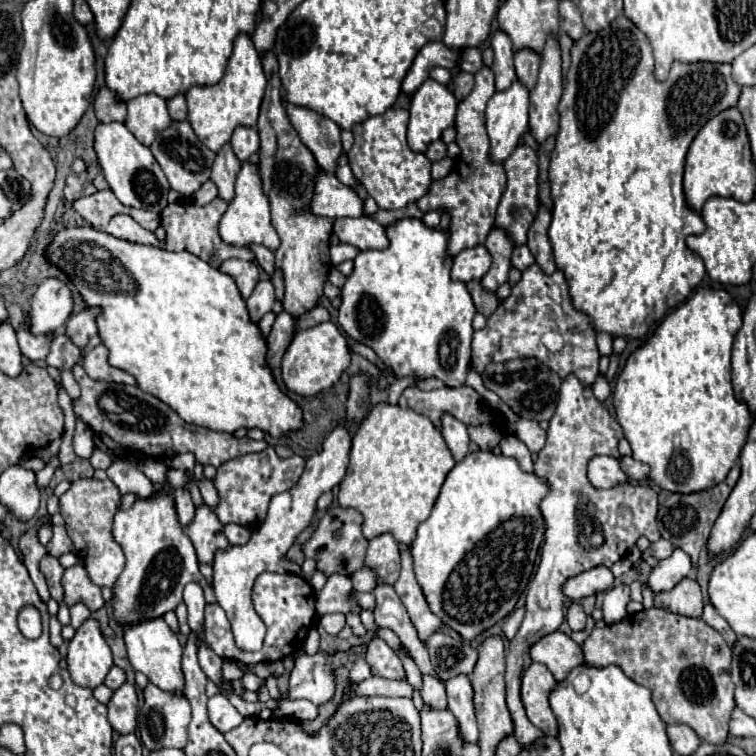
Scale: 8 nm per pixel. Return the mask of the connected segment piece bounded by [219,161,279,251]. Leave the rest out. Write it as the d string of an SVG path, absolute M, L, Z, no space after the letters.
M245 161L241 165L241 171L237 173L235 183L235 197L229 203L221 223L219 223L219 235L225 243L247 247L249 243L261 243L271 251L277 251L279 247L279 235L275 233L271 225L271 213L269 213L269 197L263 193L263 183L259 177L259 163Z

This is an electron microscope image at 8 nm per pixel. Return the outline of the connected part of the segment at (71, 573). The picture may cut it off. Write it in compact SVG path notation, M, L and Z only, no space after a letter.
M73 565L65 569L63 589L65 589L65 603L83 601L91 611L101 609L105 605L101 597L101 589L89 581L83 565Z

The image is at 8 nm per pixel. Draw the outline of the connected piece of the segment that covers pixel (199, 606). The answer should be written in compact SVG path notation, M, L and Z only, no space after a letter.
M187 583L183 589L183 601L189 609L189 627L193 631L199 631L203 627L203 609L205 609L203 589L197 583Z

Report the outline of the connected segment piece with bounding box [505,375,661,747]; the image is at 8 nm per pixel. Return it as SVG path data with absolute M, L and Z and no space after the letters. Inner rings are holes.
M567 375L561 383L559 401L555 415L549 421L547 443L539 451L535 461L535 473L545 477L551 491L541 501L541 511L547 521L545 541L541 547L539 569L527 589L527 611L521 623L519 633L511 639L507 651L507 707L513 717L515 737L527 747L543 733L527 719L525 709L521 705L519 687L523 669L531 663L529 647L541 637L559 629L565 621L561 585L565 579L579 575L587 569L605 565L611 567L619 559L627 557L631 547L635 547L639 537L647 537L649 541L657 541L661 535L657 531L655 513L657 513L657 491L649 484L633 486L625 483L615 489L597 489L587 481L587 461L597 455L621 457L617 451L619 441L623 439L623 429L615 417L607 411L607 407L593 395L591 387L585 387L575 375ZM649 489L649 491L647 491Z

